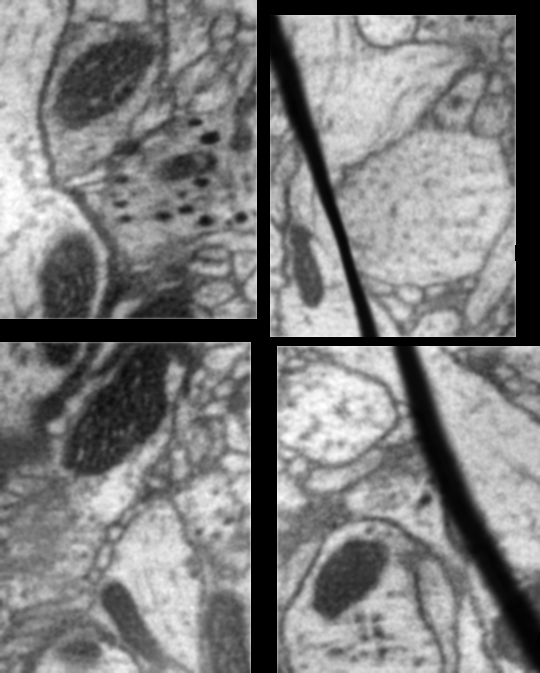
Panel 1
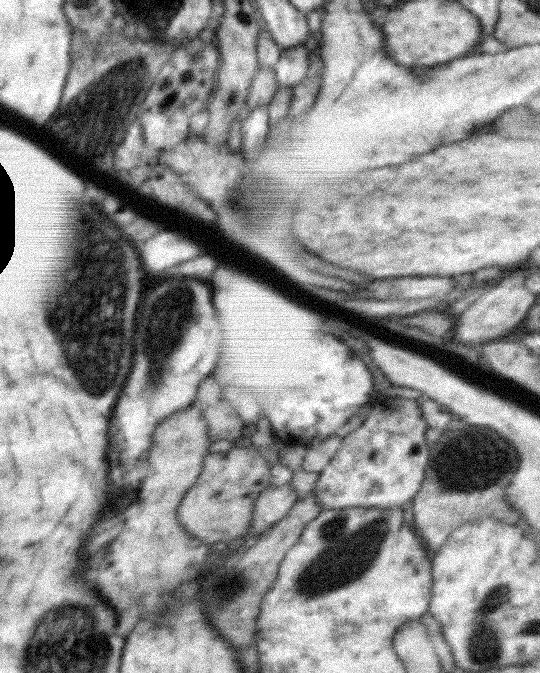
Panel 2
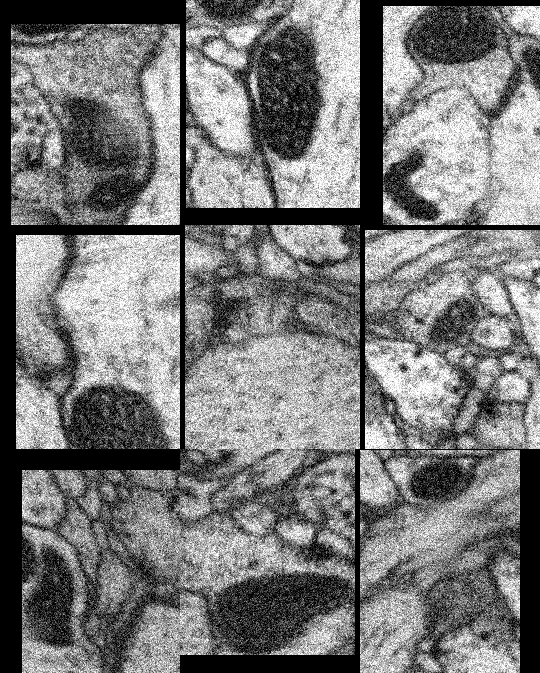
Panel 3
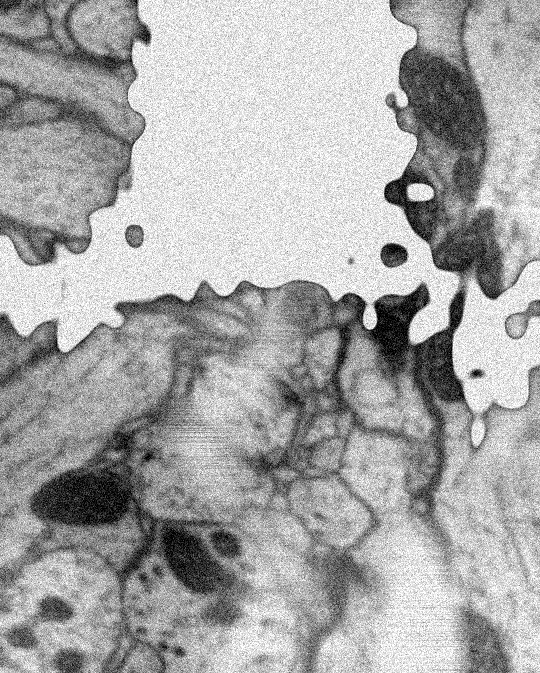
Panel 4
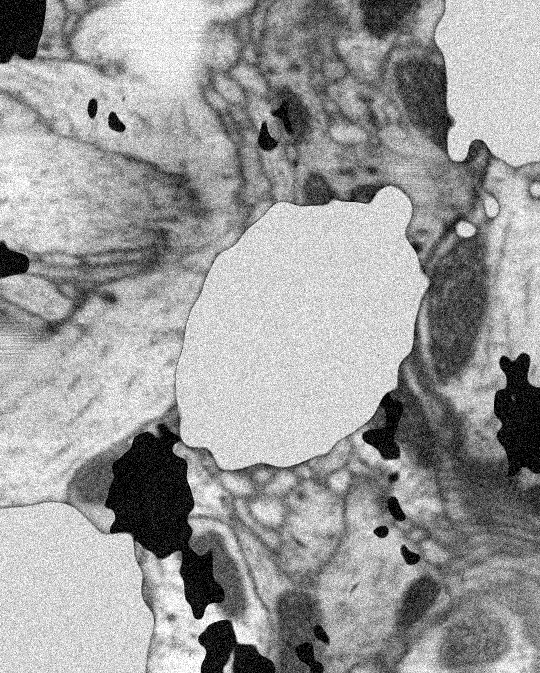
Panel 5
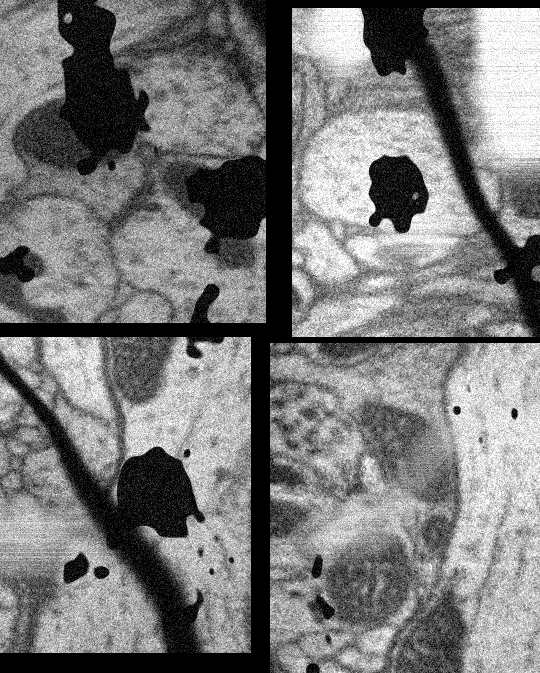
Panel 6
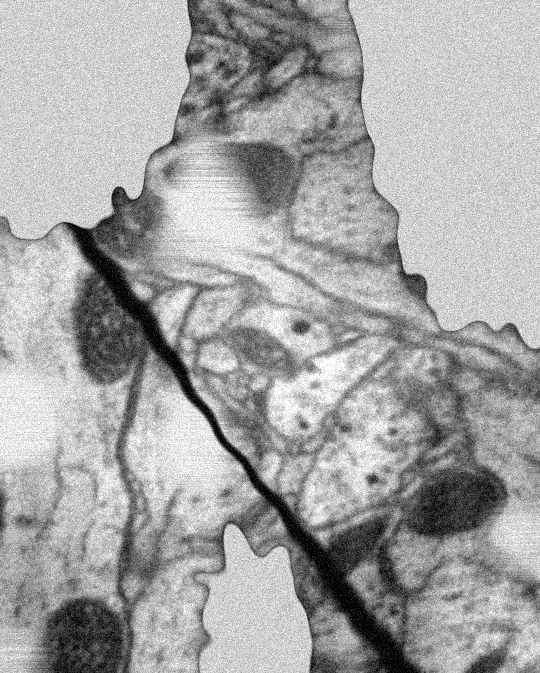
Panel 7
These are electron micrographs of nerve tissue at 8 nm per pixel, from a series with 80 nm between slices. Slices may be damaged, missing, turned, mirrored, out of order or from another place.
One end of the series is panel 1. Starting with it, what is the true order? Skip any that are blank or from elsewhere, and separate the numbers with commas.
1, 5, 2, 4, 6, 3, 7

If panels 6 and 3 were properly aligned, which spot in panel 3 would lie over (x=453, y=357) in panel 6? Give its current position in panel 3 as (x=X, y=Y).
(x=140, y=50)

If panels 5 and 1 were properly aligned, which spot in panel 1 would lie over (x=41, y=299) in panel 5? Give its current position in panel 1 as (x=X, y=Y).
(x=431, y=332)

